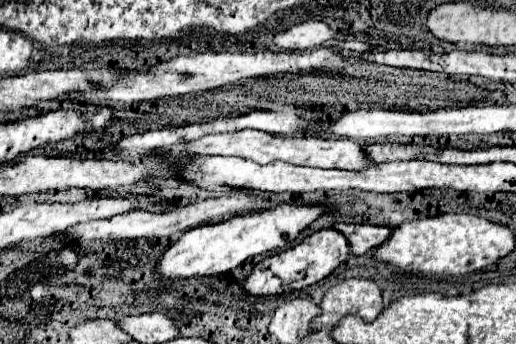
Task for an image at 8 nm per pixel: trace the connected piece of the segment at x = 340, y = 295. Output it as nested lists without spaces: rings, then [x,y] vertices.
[[[350,278],[330,288],[322,302],[320,314],[312,320],[310,328],[334,328],[344,316],[360,316],[366,322],[372,322],[382,312],[382,292],[372,280]]]

